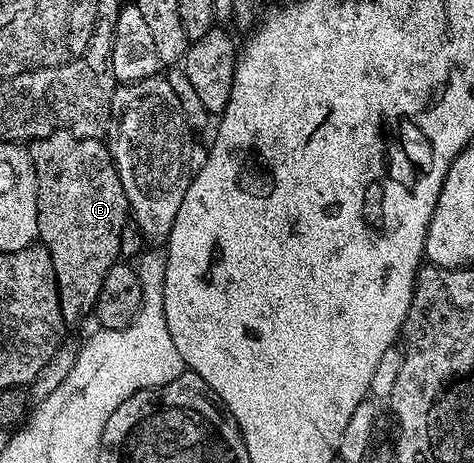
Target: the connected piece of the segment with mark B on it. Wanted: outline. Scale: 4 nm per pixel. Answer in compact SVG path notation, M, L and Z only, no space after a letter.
M58 131L44 139L34 140L29 150L37 177L39 239L53 261L61 317L64 324L71 328L77 326L86 315L90 316L94 312L101 285L105 281L105 273L109 273L114 263L120 262L121 233L123 226L129 221L127 198L111 156L111 149L103 139L78 139L68 131Z

